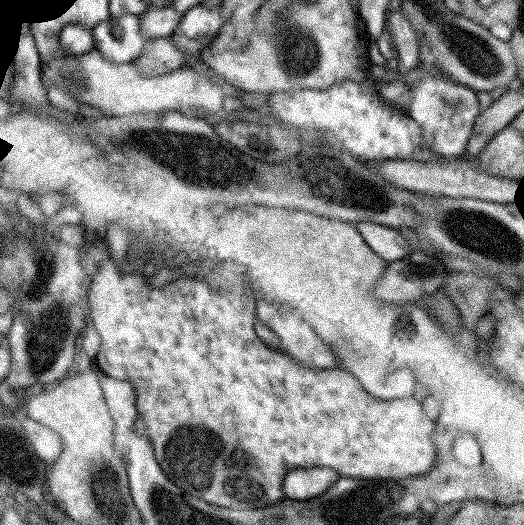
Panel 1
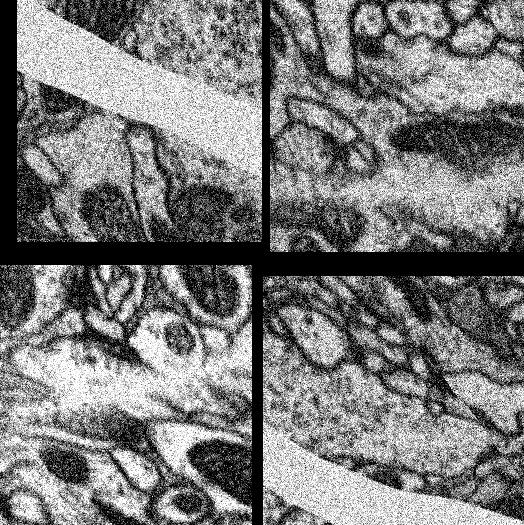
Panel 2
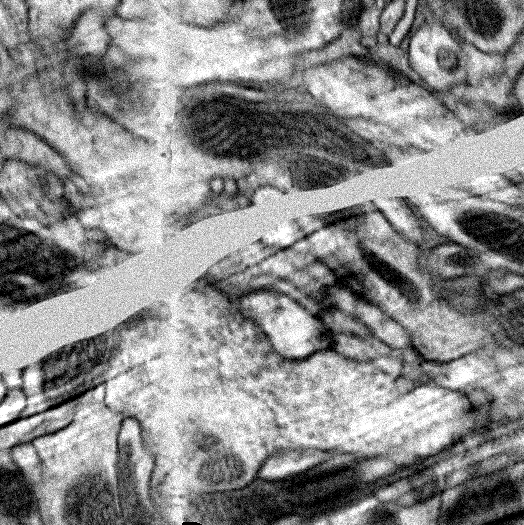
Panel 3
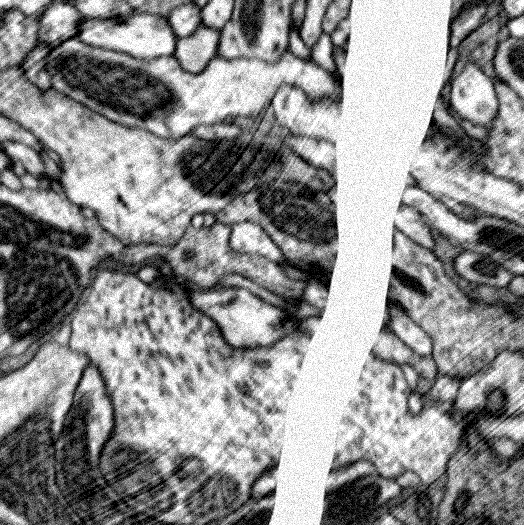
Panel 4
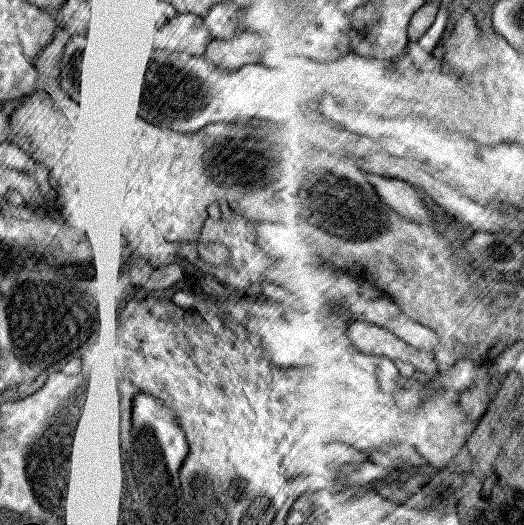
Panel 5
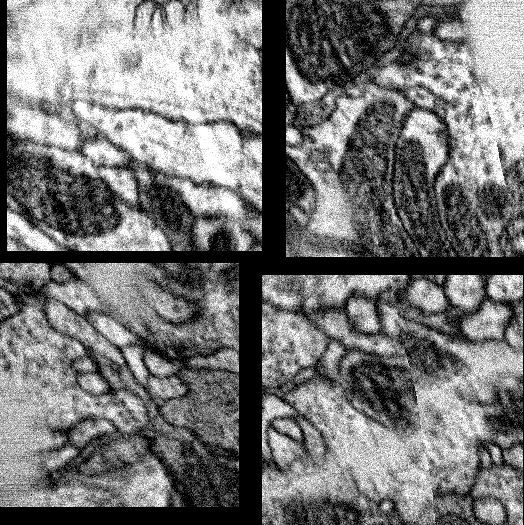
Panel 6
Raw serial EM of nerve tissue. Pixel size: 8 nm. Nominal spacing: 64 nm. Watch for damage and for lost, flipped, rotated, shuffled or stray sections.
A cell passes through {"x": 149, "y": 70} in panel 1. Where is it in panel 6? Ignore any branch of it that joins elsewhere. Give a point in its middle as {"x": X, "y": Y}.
{"x": 490, "y": 325}

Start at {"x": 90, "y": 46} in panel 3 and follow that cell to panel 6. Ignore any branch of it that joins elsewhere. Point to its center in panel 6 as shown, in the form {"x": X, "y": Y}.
{"x": 362, "y": 311}

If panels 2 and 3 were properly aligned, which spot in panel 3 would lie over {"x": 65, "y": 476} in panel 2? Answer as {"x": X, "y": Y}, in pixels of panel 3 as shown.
{"x": 330, "y": 218}

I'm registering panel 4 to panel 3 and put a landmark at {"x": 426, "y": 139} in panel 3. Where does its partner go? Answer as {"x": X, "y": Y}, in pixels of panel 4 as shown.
{"x": 456, "y": 185}

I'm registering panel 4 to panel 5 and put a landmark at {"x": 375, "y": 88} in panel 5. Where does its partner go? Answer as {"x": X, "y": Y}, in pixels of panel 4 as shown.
{"x": 305, "y": 85}

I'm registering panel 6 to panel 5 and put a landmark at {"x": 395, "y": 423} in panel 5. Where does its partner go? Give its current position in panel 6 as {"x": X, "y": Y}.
{"x": 89, "y": 402}

